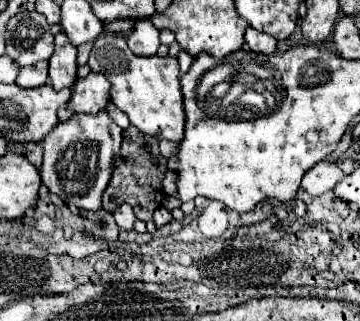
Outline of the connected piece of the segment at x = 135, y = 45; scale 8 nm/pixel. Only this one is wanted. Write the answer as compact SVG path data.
M136 20L132 34L128 36L128 48L136 56L154 56L160 46L158 30L150 20Z

